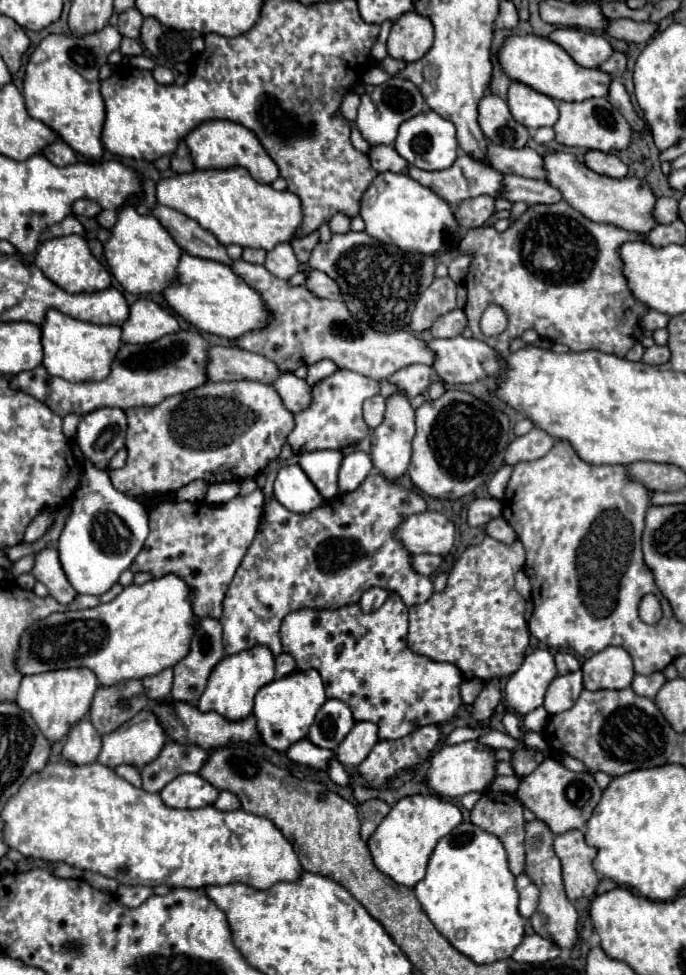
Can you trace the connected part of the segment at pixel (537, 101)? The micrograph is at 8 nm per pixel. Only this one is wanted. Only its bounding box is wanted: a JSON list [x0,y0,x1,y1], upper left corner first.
[508,82,558,130]

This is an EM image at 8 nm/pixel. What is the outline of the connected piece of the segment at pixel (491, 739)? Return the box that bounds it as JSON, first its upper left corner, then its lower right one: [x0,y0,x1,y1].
[478,730,524,750]

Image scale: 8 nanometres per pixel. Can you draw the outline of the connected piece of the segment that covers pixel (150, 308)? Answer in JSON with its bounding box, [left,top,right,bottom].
[122,300,178,344]

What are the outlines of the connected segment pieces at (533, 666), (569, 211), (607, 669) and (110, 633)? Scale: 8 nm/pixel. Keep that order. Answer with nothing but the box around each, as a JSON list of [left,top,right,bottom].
[[506,650,556,716],[460,200,648,358],[582,646,634,690],[14,574,194,686]]

